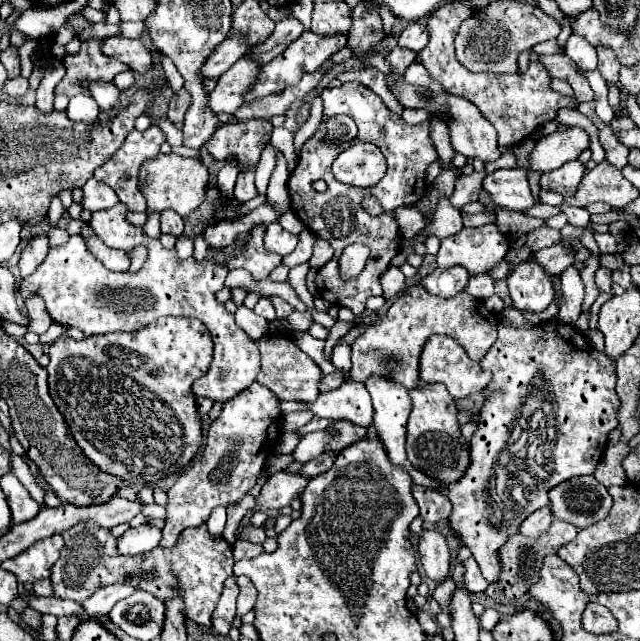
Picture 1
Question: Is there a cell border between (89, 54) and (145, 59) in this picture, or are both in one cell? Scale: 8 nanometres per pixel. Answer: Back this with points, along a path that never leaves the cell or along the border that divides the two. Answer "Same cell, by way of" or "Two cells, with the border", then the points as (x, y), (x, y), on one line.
Two cells, with the border (102, 40), (100, 44), (101, 54), (126, 63), (130, 70)

